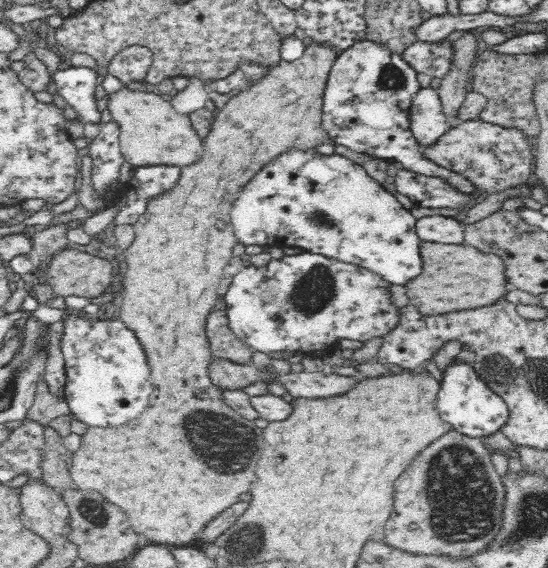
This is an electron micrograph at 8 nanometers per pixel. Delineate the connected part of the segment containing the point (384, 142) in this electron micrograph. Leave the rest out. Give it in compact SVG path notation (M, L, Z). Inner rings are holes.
M367 38L354 44L352 48L344 50L332 63L328 81L325 85L322 108L322 129L330 135L333 144L341 144L354 152L381 158L389 162L400 162L404 169L422 176L441 178L454 190L471 196L474 201L481 201L485 195L463 174L448 170L435 164L425 155L415 136L410 130L410 110L414 107L412 98L422 91L418 82L418 73L400 53L392 52L382 43L376 43Z

